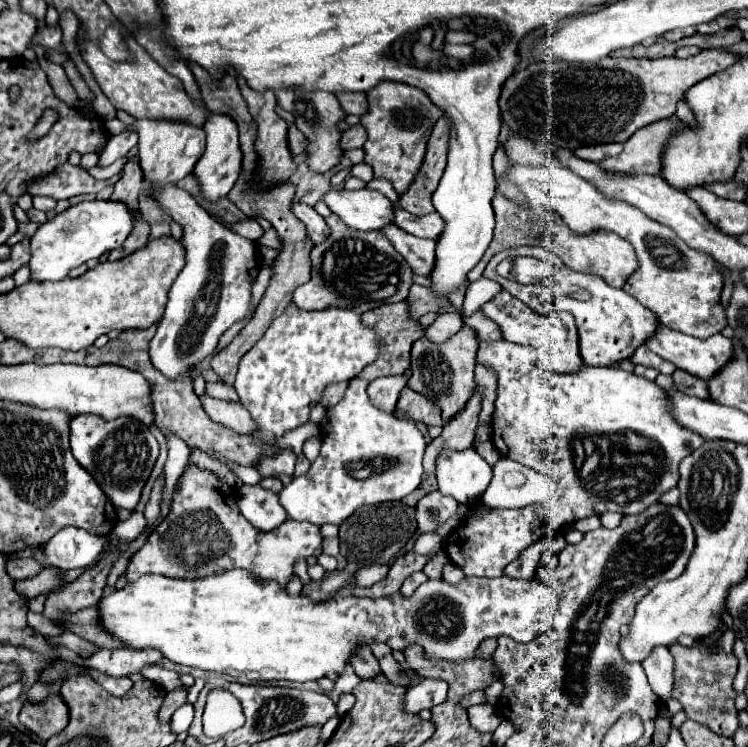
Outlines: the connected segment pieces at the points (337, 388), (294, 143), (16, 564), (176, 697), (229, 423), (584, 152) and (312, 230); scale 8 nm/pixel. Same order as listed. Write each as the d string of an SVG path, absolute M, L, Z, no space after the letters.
M347 381L330 385L328 389L326 389L326 393L324 393L324 405L326 405L326 407L336 405L336 403L344 396L347 387Z
M290 125L290 129L288 129L288 147L294 155L304 153L308 147L308 139L304 139L302 131L296 125Z
M16 559L16 561L8 561L6 563L6 571L12 579L20 581L20 579L30 579L34 577L38 571L42 571L44 565L38 563L36 559Z
M180 687L180 689L170 691L170 693L164 695L164 703L162 703L160 711L158 711L158 719L160 719L160 723L168 723L170 717L172 717L172 713L174 713L180 705L186 703L186 693L188 693L186 687Z
M200 395L198 399L212 419L224 423L226 427L234 427L236 433L252 433L256 429L248 411L238 401L222 401L210 395Z
M604 143L604 145L588 145L588 147L578 147L574 151L576 157L586 159L586 161L600 161L612 155L618 155L622 151L622 143Z
M294 201L292 211L306 225L306 233L312 239L312 243L322 243L328 237L326 221L310 205L306 205L302 201Z

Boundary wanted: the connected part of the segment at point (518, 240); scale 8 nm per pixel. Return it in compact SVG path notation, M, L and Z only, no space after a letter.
M498 193L492 199L494 215L496 215L496 229L494 229L494 239L480 259L480 263L468 273L470 281L476 281L482 277L488 261L498 253L508 247L520 247L520 245L540 245L554 255L558 255L564 265L568 265L572 271L578 273L592 273L602 277L610 287L622 287L626 279L636 271L636 255L632 251L632 245L620 237L616 237L612 231L592 231L592 233L574 233L570 227L560 219L558 213L554 211L532 211L530 205L520 205L516 201L506 199L506 195Z

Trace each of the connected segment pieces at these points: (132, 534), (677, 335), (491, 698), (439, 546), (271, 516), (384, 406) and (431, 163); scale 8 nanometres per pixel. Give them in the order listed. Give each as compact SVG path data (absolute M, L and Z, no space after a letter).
M132 513L130 519L126 521L118 521L114 525L114 529L110 531L110 535L118 537L118 539L136 539L136 535L140 535L140 531L144 529L144 515L140 513Z
M660 323L660 327L654 331L654 335L646 341L646 347L650 351L654 351L656 355L664 357L666 361L674 363L678 369L684 369L700 379L710 379L718 369L724 367L724 363L728 363L728 359L732 357L732 339L724 337L722 333L716 333L708 339L698 339L692 335L684 335L680 331L668 329L666 325Z
M496 679L492 685L488 685L488 687L486 687L486 695L488 695L488 703L490 703L490 705L494 705L494 703L498 701L498 697L500 697L502 689L504 689L502 679Z
M436 533L422 534L415 541L413 551L424 556L429 556L444 549L444 539Z
M242 485L238 489L238 507L242 515L260 531L272 531L286 521L278 495L260 485Z
M402 375L398 377L378 377L368 383L368 397L374 407L392 413L398 401L398 393L404 389L406 379Z
M442 113L442 117L436 121L432 135L428 139L422 167L418 169L414 181L410 183L408 191L400 199L400 207L410 211L412 215L426 215L426 213L434 211L430 197L432 197L434 189L438 187L438 181L446 167L448 141L450 141L450 121Z

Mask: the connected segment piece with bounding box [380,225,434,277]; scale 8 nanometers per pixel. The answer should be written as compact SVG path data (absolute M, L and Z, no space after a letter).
M386 225L380 229L380 233L408 261L408 265L412 267L412 271L416 275L428 277L428 271L432 271L432 259L434 259L434 241L432 239L422 239L422 237L410 235L396 225Z

